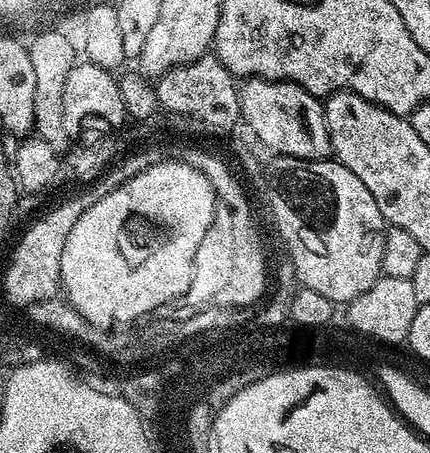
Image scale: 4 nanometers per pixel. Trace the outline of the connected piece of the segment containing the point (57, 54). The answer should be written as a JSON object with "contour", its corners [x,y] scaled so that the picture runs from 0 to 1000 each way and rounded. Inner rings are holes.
{"contour":[[[140,68],[84,71],[67,91],[72,128],[77,130],[77,159],[81,159],[77,208],[77,263],[81,280],[79,300],[105,307],[114,325],[144,342],[167,318],[170,302],[151,289],[151,174],[160,174],[160,157],[179,139],[179,99],[163,91]],[[177,117],[177,126],[174,126]]]}

